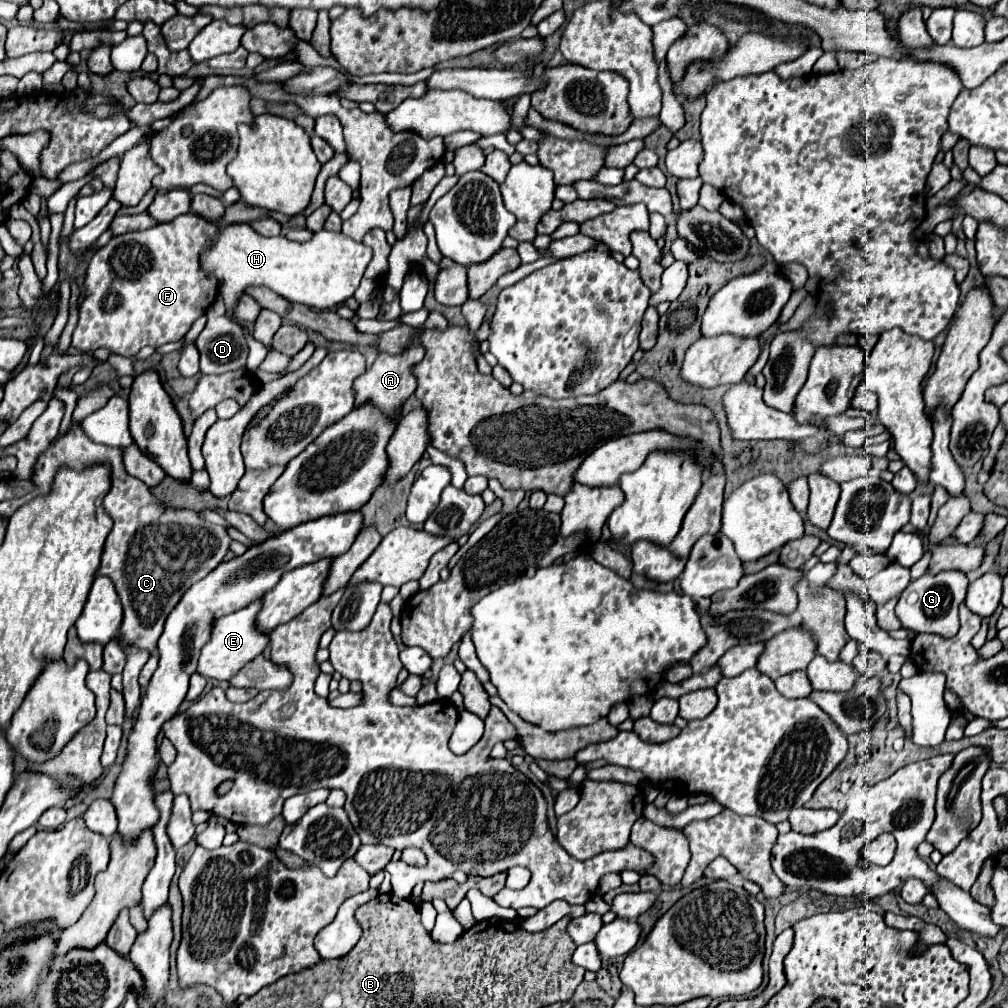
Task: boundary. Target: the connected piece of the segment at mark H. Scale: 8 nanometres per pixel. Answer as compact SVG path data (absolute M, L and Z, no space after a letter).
M230 224L220 230L214 246L204 252L202 268L218 278L228 316L232 316L236 300L248 286L268 286L282 298L316 310L340 306L356 292L370 258L372 250L366 244L340 232L320 230L306 242L292 242L284 236L260 236L250 224Z

